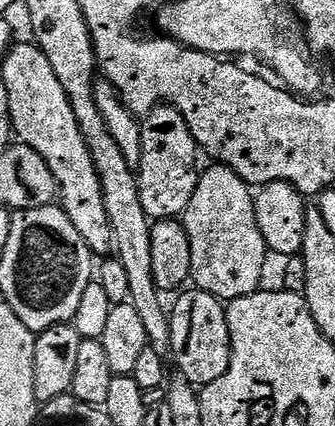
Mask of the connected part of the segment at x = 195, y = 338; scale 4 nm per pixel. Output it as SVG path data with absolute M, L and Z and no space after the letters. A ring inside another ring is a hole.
M198 290L184 291L175 305L170 305L172 352L178 375L196 386L217 382L231 365L229 322L224 301Z

